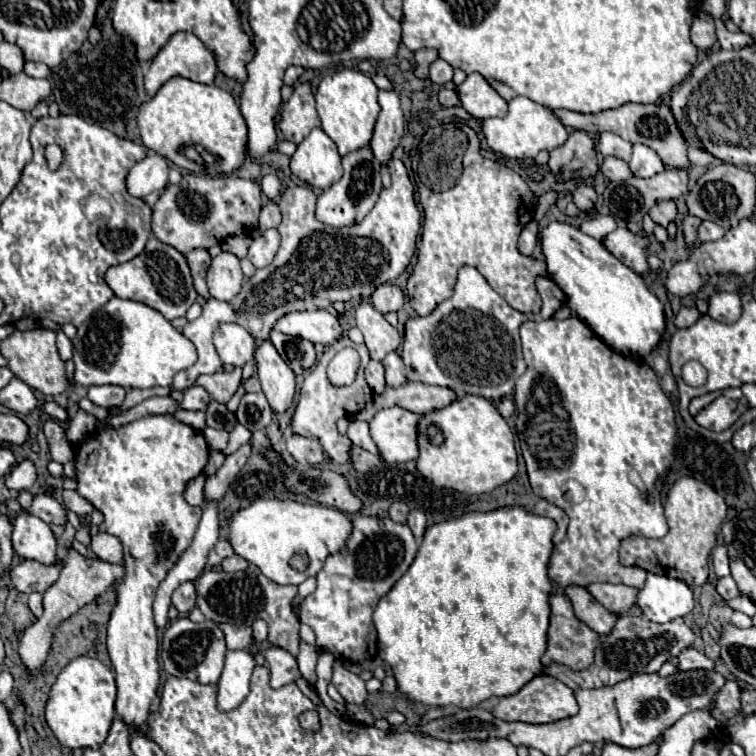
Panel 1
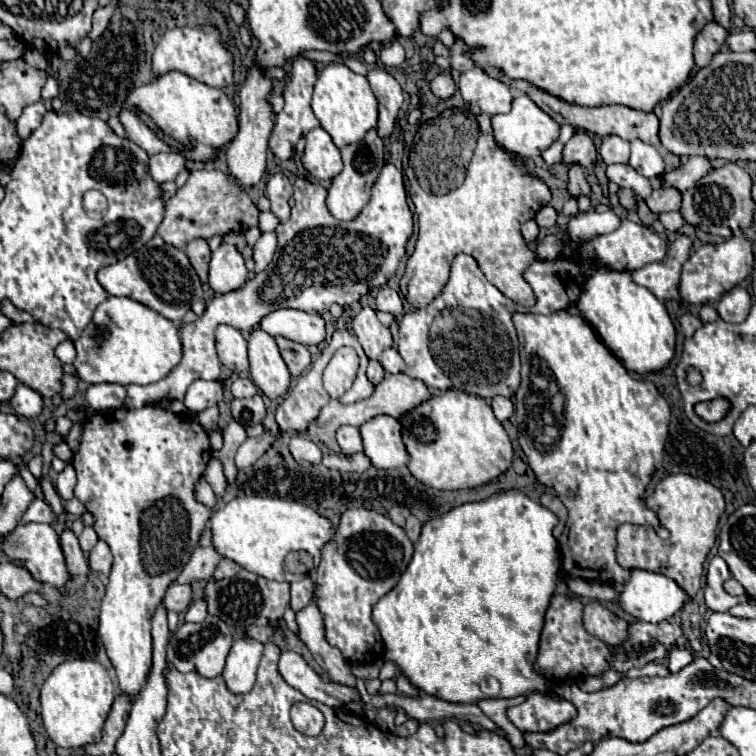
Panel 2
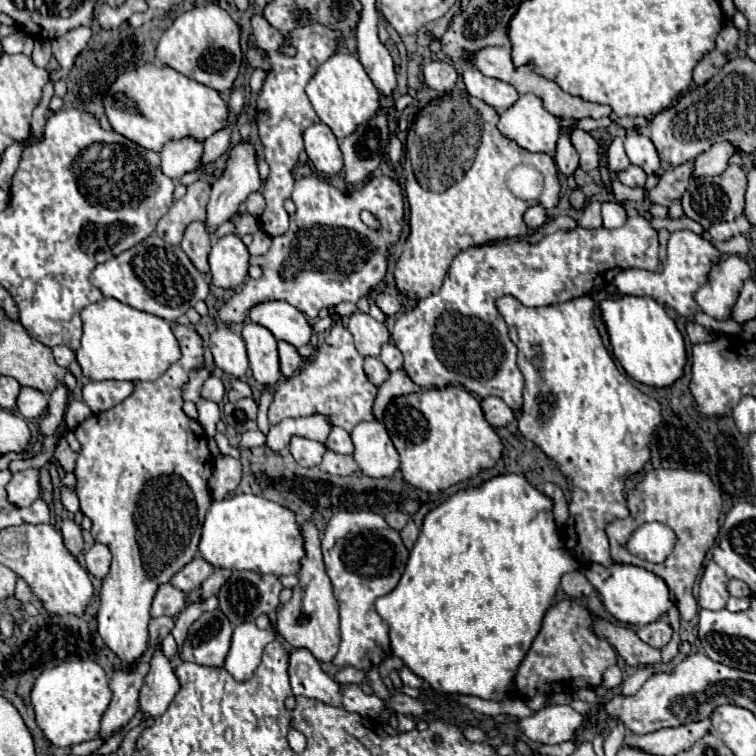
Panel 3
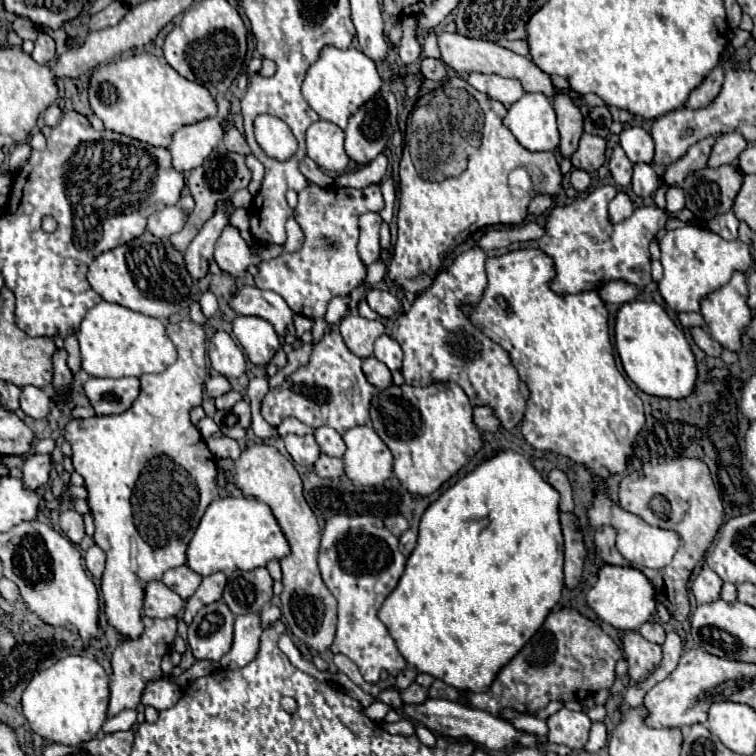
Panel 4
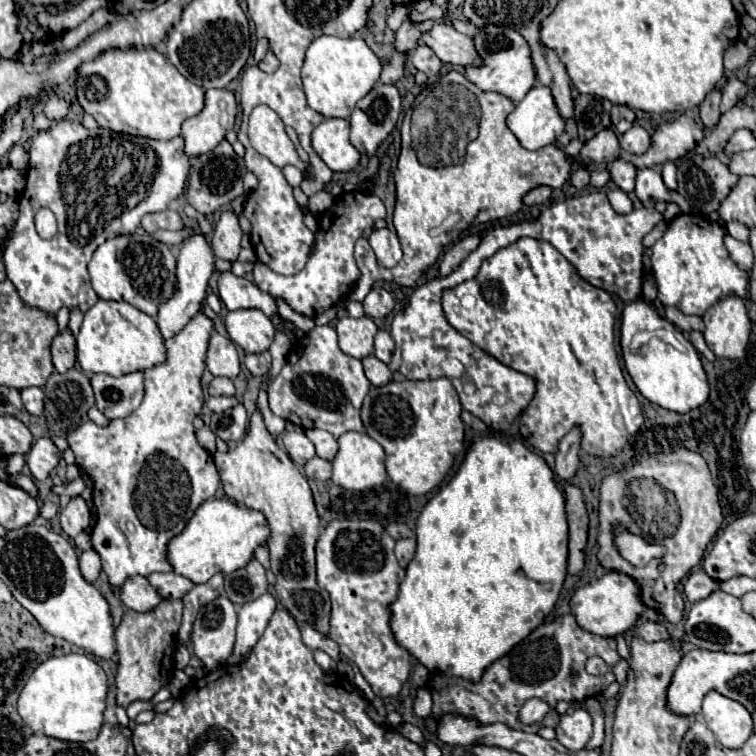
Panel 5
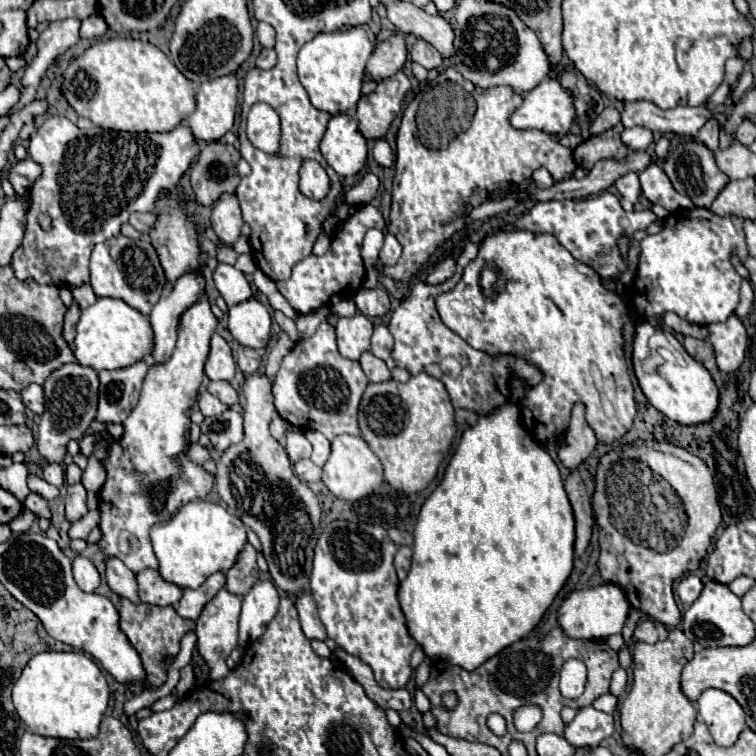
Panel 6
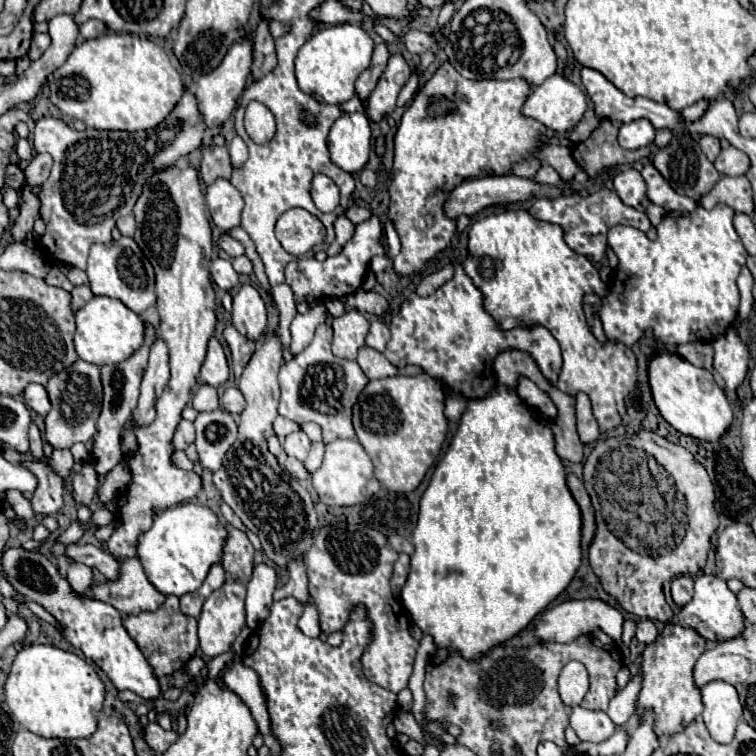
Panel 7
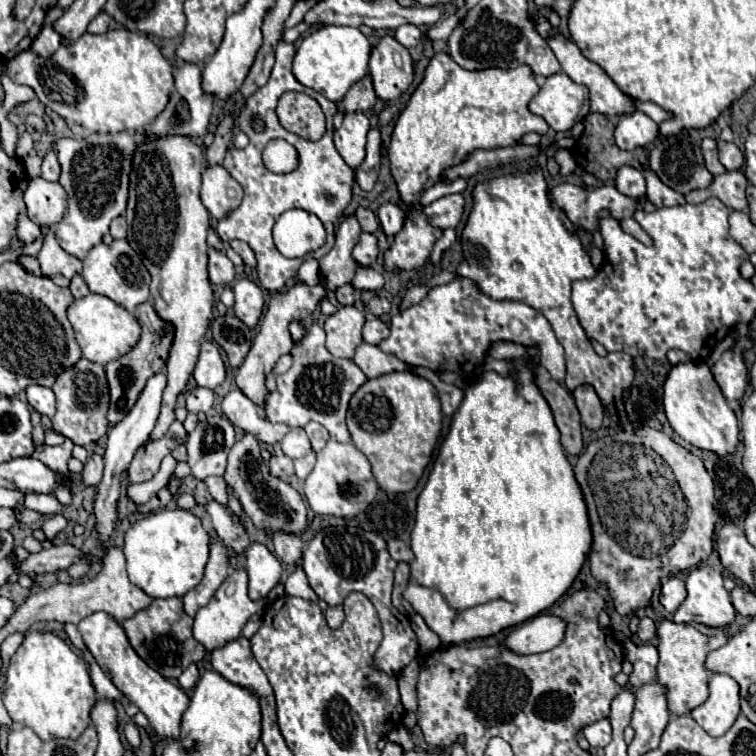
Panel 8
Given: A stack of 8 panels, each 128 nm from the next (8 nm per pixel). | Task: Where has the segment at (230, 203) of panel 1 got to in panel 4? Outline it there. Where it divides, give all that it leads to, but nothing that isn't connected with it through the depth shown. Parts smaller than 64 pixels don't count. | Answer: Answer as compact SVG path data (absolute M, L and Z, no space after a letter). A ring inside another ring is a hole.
M168 206L148 218L148 230L160 240L168 240L172 234L184 228L186 218L188 214L182 210L182 206Z

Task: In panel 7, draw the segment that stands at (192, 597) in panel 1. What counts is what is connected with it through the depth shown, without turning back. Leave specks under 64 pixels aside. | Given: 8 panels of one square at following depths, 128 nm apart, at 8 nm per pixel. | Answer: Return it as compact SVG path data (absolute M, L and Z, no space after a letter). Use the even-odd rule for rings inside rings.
M70 544L66 546L66 554L74 560L74 562L82 562L90 568L100 570L108 580L116 580L116 576L120 576L120 560L116 560L112 554L92 546L92 544Z

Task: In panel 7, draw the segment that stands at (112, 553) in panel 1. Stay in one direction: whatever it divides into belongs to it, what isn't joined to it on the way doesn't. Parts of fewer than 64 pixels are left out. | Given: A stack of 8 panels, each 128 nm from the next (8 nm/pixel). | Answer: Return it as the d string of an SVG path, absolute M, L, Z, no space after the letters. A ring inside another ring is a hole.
M72 562L68 568L68 582L78 594L86 594L88 588L94 584L94 572L86 564Z

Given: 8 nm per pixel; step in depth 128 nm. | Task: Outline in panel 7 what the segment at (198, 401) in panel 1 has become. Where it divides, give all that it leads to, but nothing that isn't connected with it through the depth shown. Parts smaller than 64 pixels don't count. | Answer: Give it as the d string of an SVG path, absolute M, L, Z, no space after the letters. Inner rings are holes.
M236 386L226 388L220 396L220 402L222 402L222 408L228 410L230 414L240 414L244 410L244 396Z

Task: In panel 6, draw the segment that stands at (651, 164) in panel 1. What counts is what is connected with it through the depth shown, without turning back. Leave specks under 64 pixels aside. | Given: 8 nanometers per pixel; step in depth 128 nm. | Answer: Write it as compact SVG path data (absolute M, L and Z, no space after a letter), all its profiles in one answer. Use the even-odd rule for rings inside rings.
M642 126L626 128L622 132L622 142L632 150L646 150L652 142L652 132L648 128L642 128Z

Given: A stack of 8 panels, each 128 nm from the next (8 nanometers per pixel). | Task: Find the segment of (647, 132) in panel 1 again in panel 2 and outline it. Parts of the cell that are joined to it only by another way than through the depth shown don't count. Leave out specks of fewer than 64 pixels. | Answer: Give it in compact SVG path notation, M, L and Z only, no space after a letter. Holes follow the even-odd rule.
M500 76L502 82L506 82L508 86L520 90L520 92L526 92L540 108L544 108L544 112L548 112L548 116L552 116L558 124L570 124L574 126L576 130L584 130L584 132L590 132L590 134L598 134L598 136L610 136L610 134L616 134L624 140L642 140L646 144L652 144L654 148L660 148L660 120L654 112L640 112L640 110L634 110L634 108L628 108L628 106L598 106L598 108L584 108L584 106L576 106L576 104L568 104L556 96L550 96L546 94L544 90L538 90L534 86L530 86L528 82L512 82L504 76Z

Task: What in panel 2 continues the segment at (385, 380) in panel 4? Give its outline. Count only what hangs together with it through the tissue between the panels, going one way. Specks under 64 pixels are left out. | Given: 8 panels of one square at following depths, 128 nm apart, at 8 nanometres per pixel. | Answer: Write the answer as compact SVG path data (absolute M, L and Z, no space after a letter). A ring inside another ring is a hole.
M370 360L370 364L368 364L368 380L376 386L376 384L380 384L380 380L384 378L384 368L382 368L382 364L380 362L376 362L376 360Z

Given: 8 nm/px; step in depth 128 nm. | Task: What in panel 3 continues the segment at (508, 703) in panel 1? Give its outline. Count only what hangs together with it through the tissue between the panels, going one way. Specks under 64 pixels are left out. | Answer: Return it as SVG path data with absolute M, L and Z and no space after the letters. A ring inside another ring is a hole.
M544 706L528 718L518 720L518 728L532 742L542 744L558 744L572 738L574 730L584 726L582 714L578 714L572 706Z

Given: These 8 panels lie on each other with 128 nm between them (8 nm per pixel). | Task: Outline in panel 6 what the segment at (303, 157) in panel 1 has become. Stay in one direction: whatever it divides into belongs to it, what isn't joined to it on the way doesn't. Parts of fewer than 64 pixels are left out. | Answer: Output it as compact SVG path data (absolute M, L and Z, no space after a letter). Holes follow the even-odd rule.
M336 114L330 118L324 138L320 142L322 156L340 176L354 176L366 164L366 140L358 132L358 122L350 114Z

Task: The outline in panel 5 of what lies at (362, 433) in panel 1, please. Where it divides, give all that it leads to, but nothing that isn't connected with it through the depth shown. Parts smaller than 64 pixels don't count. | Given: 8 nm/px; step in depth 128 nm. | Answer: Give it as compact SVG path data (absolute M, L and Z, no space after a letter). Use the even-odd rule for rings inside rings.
M310 428L306 430L306 436L314 442L316 446L316 456L324 458L324 460L332 460L338 452L338 440L326 432L326 430L318 430L318 428Z

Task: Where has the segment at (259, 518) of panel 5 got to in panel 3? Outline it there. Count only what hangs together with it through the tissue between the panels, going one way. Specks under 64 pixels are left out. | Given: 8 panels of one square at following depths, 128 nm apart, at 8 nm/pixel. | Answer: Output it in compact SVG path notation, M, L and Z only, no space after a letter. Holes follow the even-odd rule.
M239 484L224 500L212 502L202 526L200 556L220 568L288 576L300 572L300 560L306 552L296 514L278 502L242 492Z

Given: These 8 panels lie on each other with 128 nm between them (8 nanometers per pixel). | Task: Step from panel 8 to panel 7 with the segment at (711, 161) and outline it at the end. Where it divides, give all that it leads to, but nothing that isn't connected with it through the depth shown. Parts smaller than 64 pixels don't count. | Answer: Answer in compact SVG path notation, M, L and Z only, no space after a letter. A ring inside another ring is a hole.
M702 136L700 146L702 146L702 152L708 156L708 160L712 160L712 162L720 154L720 144L718 144L718 138L714 138L714 136Z

